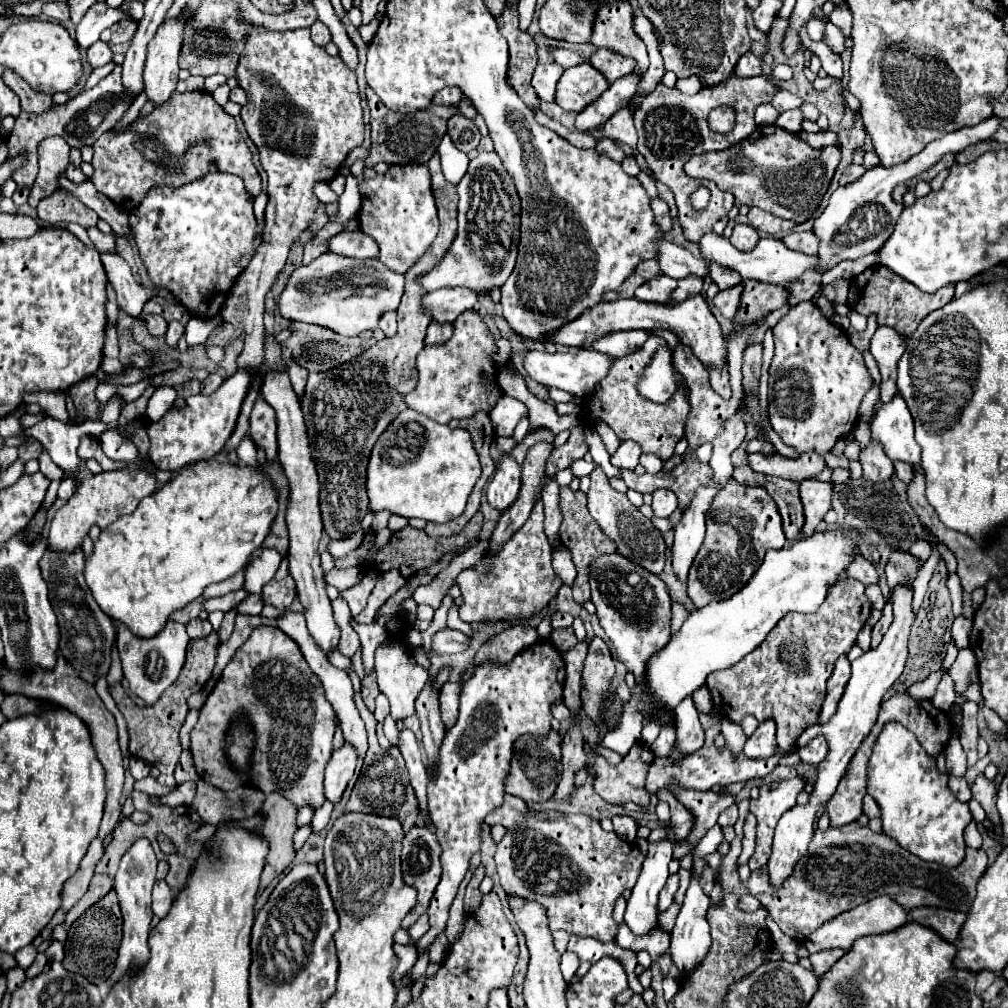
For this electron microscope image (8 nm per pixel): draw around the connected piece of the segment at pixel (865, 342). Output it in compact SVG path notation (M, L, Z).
M868 317L868 327L866 327L860 335L852 335L852 327L850 327L850 341L852 341L852 345L854 345L856 349L860 349L860 351L866 351L876 329L878 329L876 317Z

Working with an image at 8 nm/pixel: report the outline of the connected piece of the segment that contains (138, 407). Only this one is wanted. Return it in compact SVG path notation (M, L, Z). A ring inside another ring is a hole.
M148 387L140 399L136 399L136 401L128 403L128 405L126 405L126 409L122 409L120 425L126 425L126 423L134 421L136 417L142 417L142 415L144 415L144 411L146 411L146 403L148 403L148 399L150 399L150 395L152 395L152 393L154 393L154 387Z

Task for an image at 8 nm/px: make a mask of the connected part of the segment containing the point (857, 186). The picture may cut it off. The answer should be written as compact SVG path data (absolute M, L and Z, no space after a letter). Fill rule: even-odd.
M992 115L992 117L984 119L984 121L980 121L980 125L956 129L956 131L952 131L952 133L948 133L948 135L932 141L930 145L924 147L924 151L920 151L918 155L910 157L908 161L904 161L900 165L894 165L894 167L888 167L888 169L878 165L878 167L866 171L856 181L852 181L852 183L844 185L844 187L838 187L832 193L830 203L824 209L824 213L814 221L814 233L820 237L818 255L820 255L820 263L824 267L820 271L818 269L806 271L792 287L788 287L790 289L790 305L796 305L800 301L812 299L812 295L820 287L820 275L822 275L822 271L834 267L842 259L858 259L862 255L874 253L874 251L878 251L884 245L884 241L894 231L898 215L904 209L903 204L896 203L892 199L892 189L898 183L908 183L912 179L916 179L922 171L928 171L932 165L936 165L946 153L956 155L956 153L964 151L966 147L970 147L974 143L990 139L992 133L996 133L996 129L1000 129L1000 127L1002 127L1002 119L998 115Z

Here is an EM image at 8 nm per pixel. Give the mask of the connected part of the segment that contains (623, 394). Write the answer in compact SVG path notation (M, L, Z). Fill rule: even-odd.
M652 335L638 353L632 353L632 355L624 357L622 361L616 359L610 373L600 381L602 391L592 393L584 399L584 405L582 405L584 409L582 409L580 417L588 425L606 421L614 429L614 433L618 435L620 441L632 439L642 447L642 453L652 453L652 455L660 457L662 461L668 461L674 453L674 445L684 435L686 417L690 413L688 387L680 385L680 389L676 389L676 393L672 395L672 401L666 401L664 405L658 405L654 401L648 401L646 397L640 397L640 393L636 389L644 369L648 367L648 361L652 361L652 353L656 353L656 349L660 345L666 345L666 341L658 335ZM684 411L686 411L686 415L682 415Z

